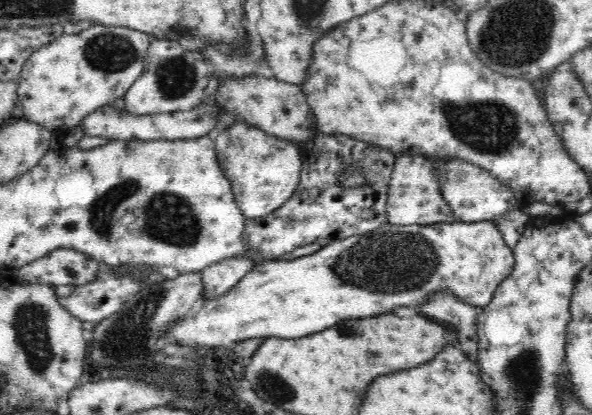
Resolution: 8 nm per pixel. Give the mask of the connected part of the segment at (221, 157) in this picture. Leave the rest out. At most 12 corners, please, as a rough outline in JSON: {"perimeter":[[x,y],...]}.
{"perimeter":[[240,120],[215,139],[248,219],[299,186],[301,151]]}

